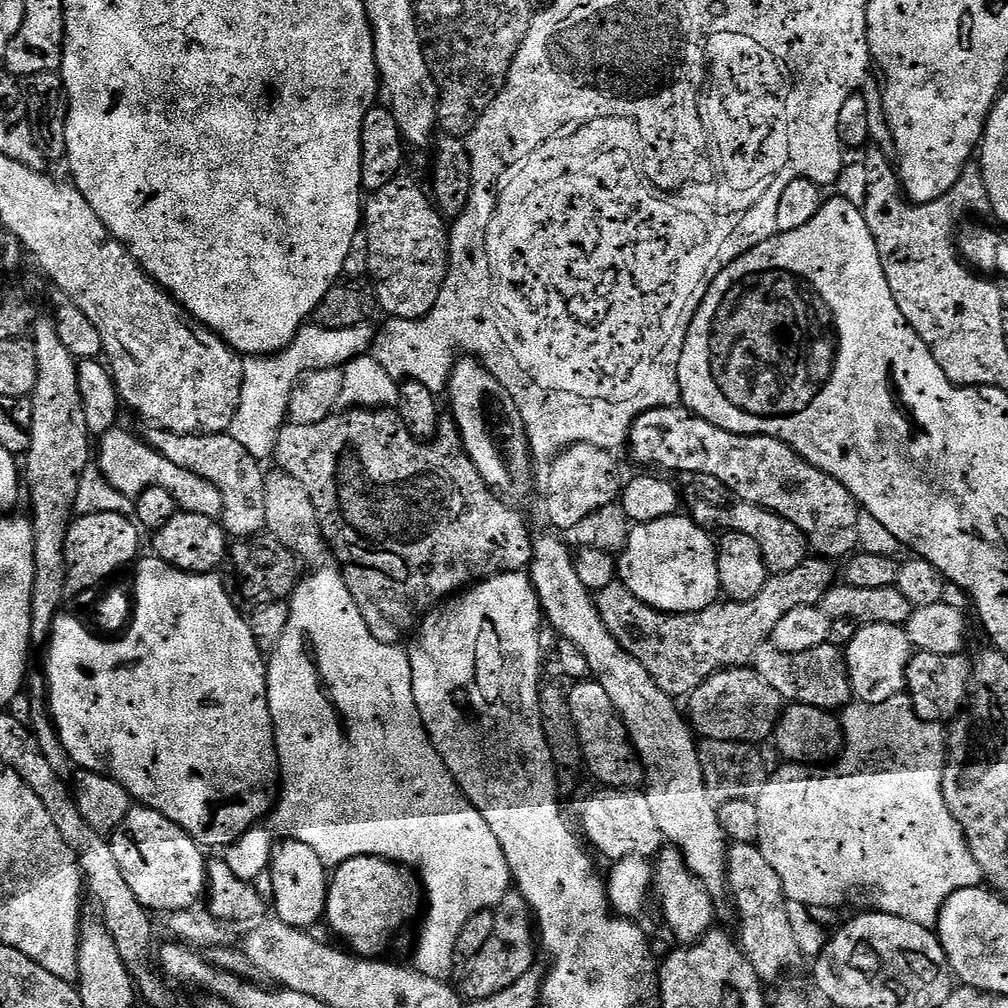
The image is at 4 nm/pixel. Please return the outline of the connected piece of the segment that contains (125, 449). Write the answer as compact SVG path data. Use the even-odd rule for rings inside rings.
M115 426L104 436L99 437L100 461L98 467L101 474L124 496L133 498L140 496L142 490L161 488L166 494L174 497L177 509L190 514L202 514L202 518L220 520L224 515L222 506L222 494L206 478L198 478L198 474L190 474L190 470L182 470L182 466L174 466L170 458L162 458L158 450L154 450L148 444L147 439L135 436L127 432L122 426Z

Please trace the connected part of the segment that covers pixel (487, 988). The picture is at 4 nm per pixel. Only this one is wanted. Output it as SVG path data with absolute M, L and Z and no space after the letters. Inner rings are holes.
M510 890L498 902L494 909L494 931L482 950L478 950L478 958L469 966L467 974L462 978L462 992L469 1001L494 998L500 990L514 986L522 974L531 972L538 952L538 936L534 931L532 909L529 908L526 898L515 890Z

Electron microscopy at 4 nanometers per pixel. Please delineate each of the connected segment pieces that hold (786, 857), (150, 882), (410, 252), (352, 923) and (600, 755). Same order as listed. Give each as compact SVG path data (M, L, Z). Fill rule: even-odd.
M901 694L890 698L881 704L862 704L852 702L843 709L842 727L844 730L844 747L838 759L831 766L805 766L802 764L785 763L769 775L767 782L762 786L760 795L756 797L758 808L760 833L756 844L763 857L770 862L772 869L782 880L782 886L787 896L786 906L788 918L794 931L794 936L805 959L815 960L825 948L828 936L816 922L808 908L836 908L844 904L848 896L856 891L865 892L873 909L885 912L891 916L906 918L906 922L914 922L923 928L935 929L940 923L940 911L945 902L958 890L981 887L982 877L978 862L974 862L974 854L964 837L962 826L950 814L950 806L946 806L946 798L942 794L942 778L944 777L944 758L946 755L946 728L943 723L931 724L916 717L912 709L912 701L907 695Z
M133 806L111 833L115 861L134 896L149 913L186 912L201 903L206 892L205 849L186 830L152 808Z
M401 174L394 178L394 182L382 186L382 190L371 193L362 204L362 230L369 243L367 275L372 289L376 291L379 311L385 312L383 315L388 318L421 320L430 314L447 277L449 225L430 199L429 193L425 189L424 192L407 174Z
M359 856L342 862L331 873L326 902L326 924L332 927L336 936L341 936L347 947L361 958L376 958L388 944L392 931L400 932L408 924L408 919L416 912L416 896L418 900L418 880L407 867L394 864L391 860L383 860L381 856Z
M591 678L573 683L571 687L567 689L566 695L584 751L586 768L604 783L601 785L605 789L635 789L643 781L646 769L639 759L634 758L632 739L628 737L626 726L610 702L610 694L606 694L606 690L602 690L602 686Z

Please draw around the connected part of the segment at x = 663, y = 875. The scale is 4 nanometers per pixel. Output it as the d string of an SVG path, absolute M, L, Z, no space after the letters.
M665 846L654 857L654 892L655 895L660 895L660 906L664 910L664 920L668 923L673 938L677 940L675 942L677 945L697 944L707 932L713 931L715 924L712 923L716 920L717 901L706 890L706 886L702 881L690 870L690 866L686 866L686 862L678 849Z

